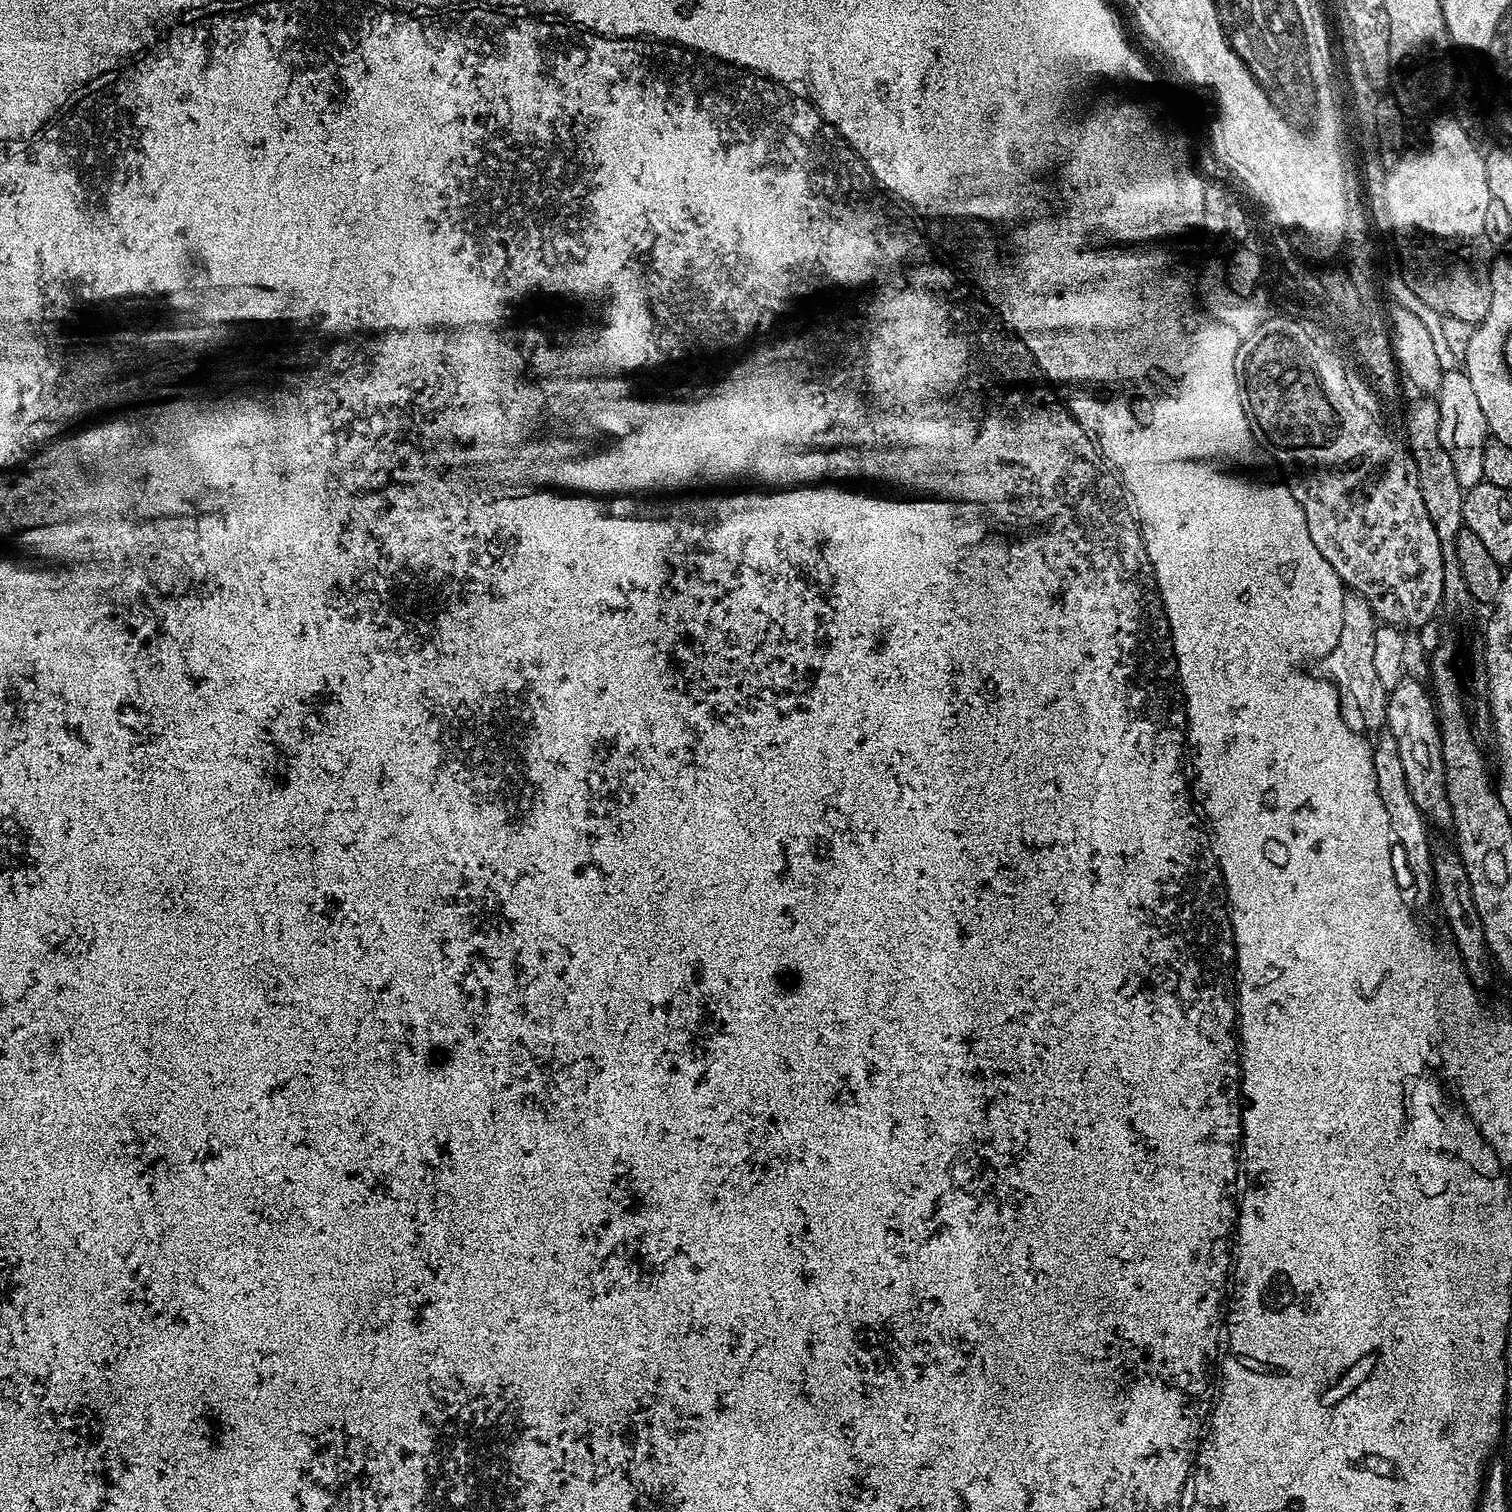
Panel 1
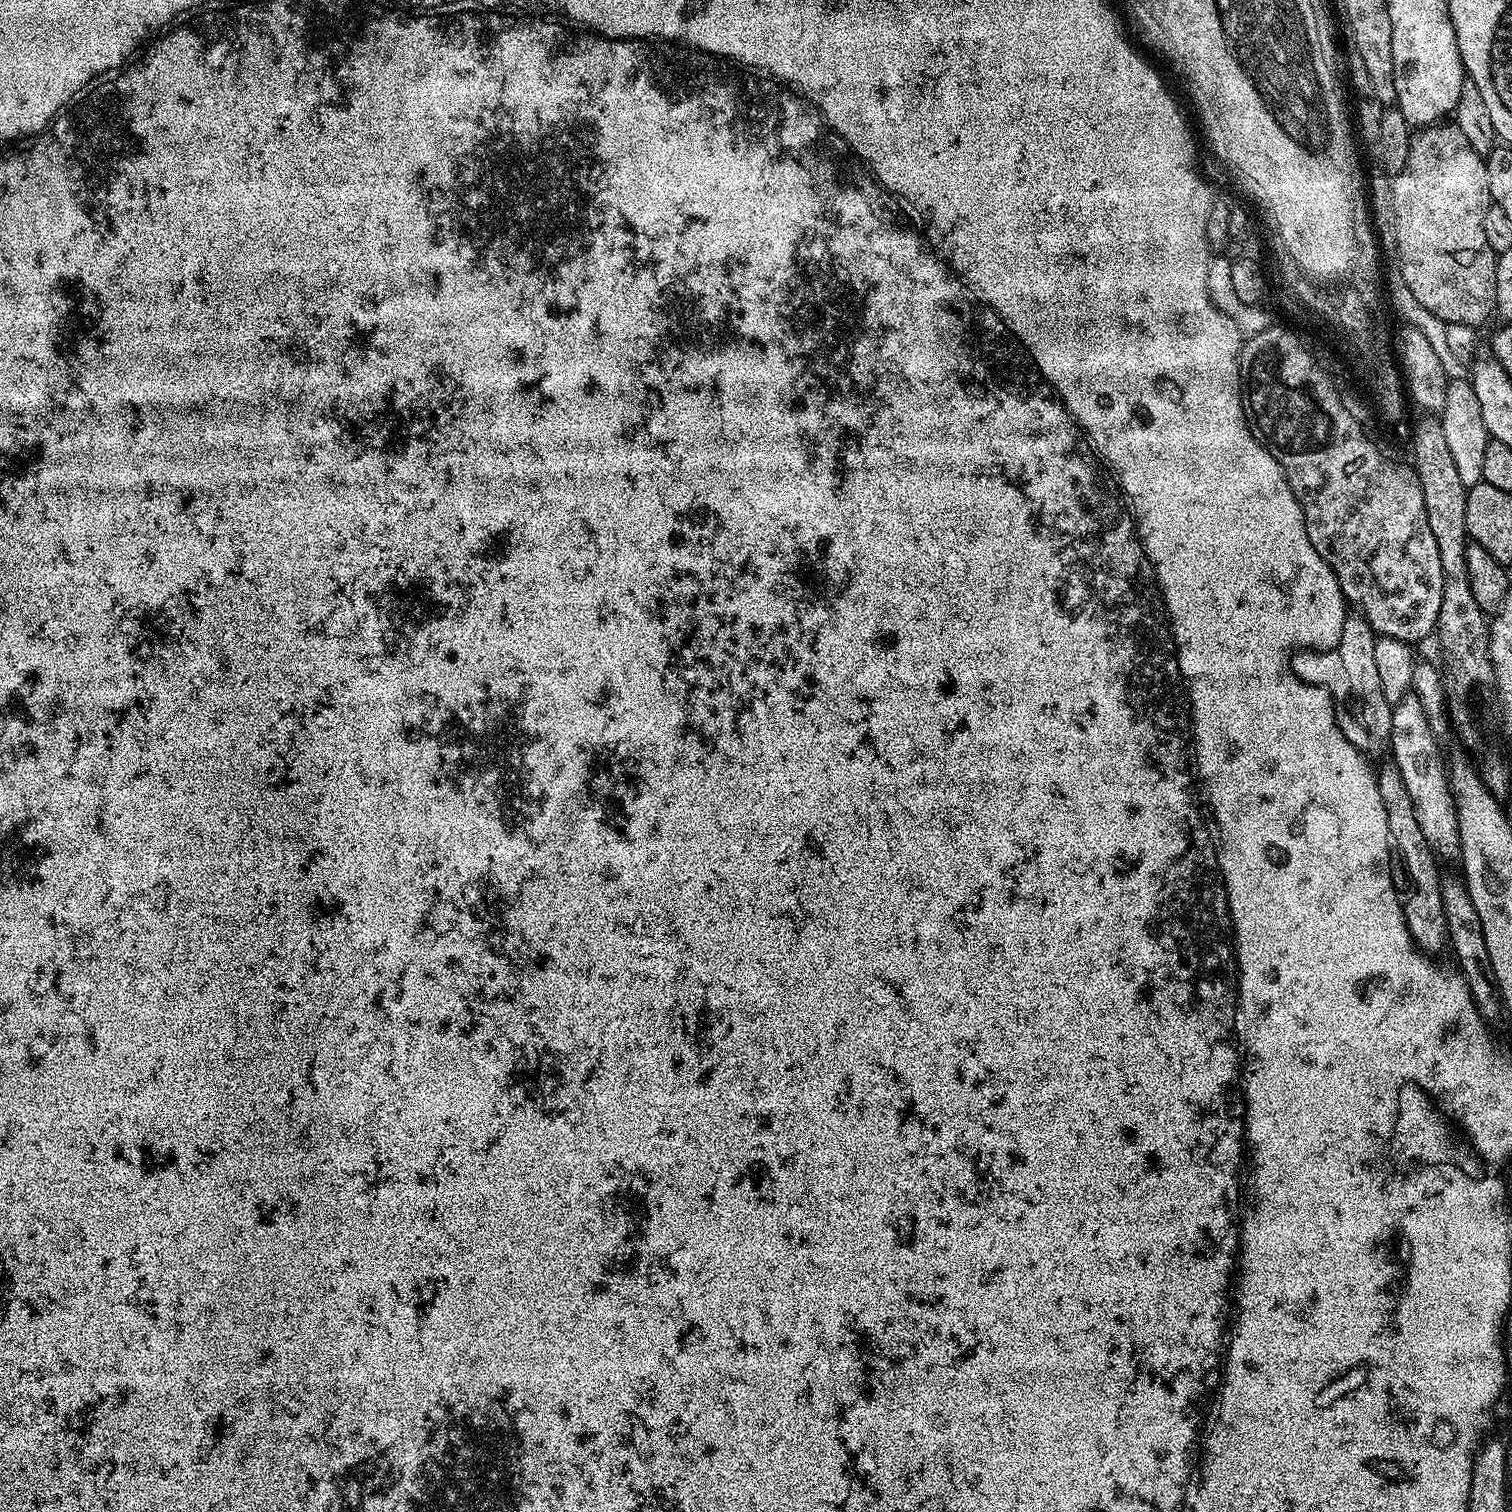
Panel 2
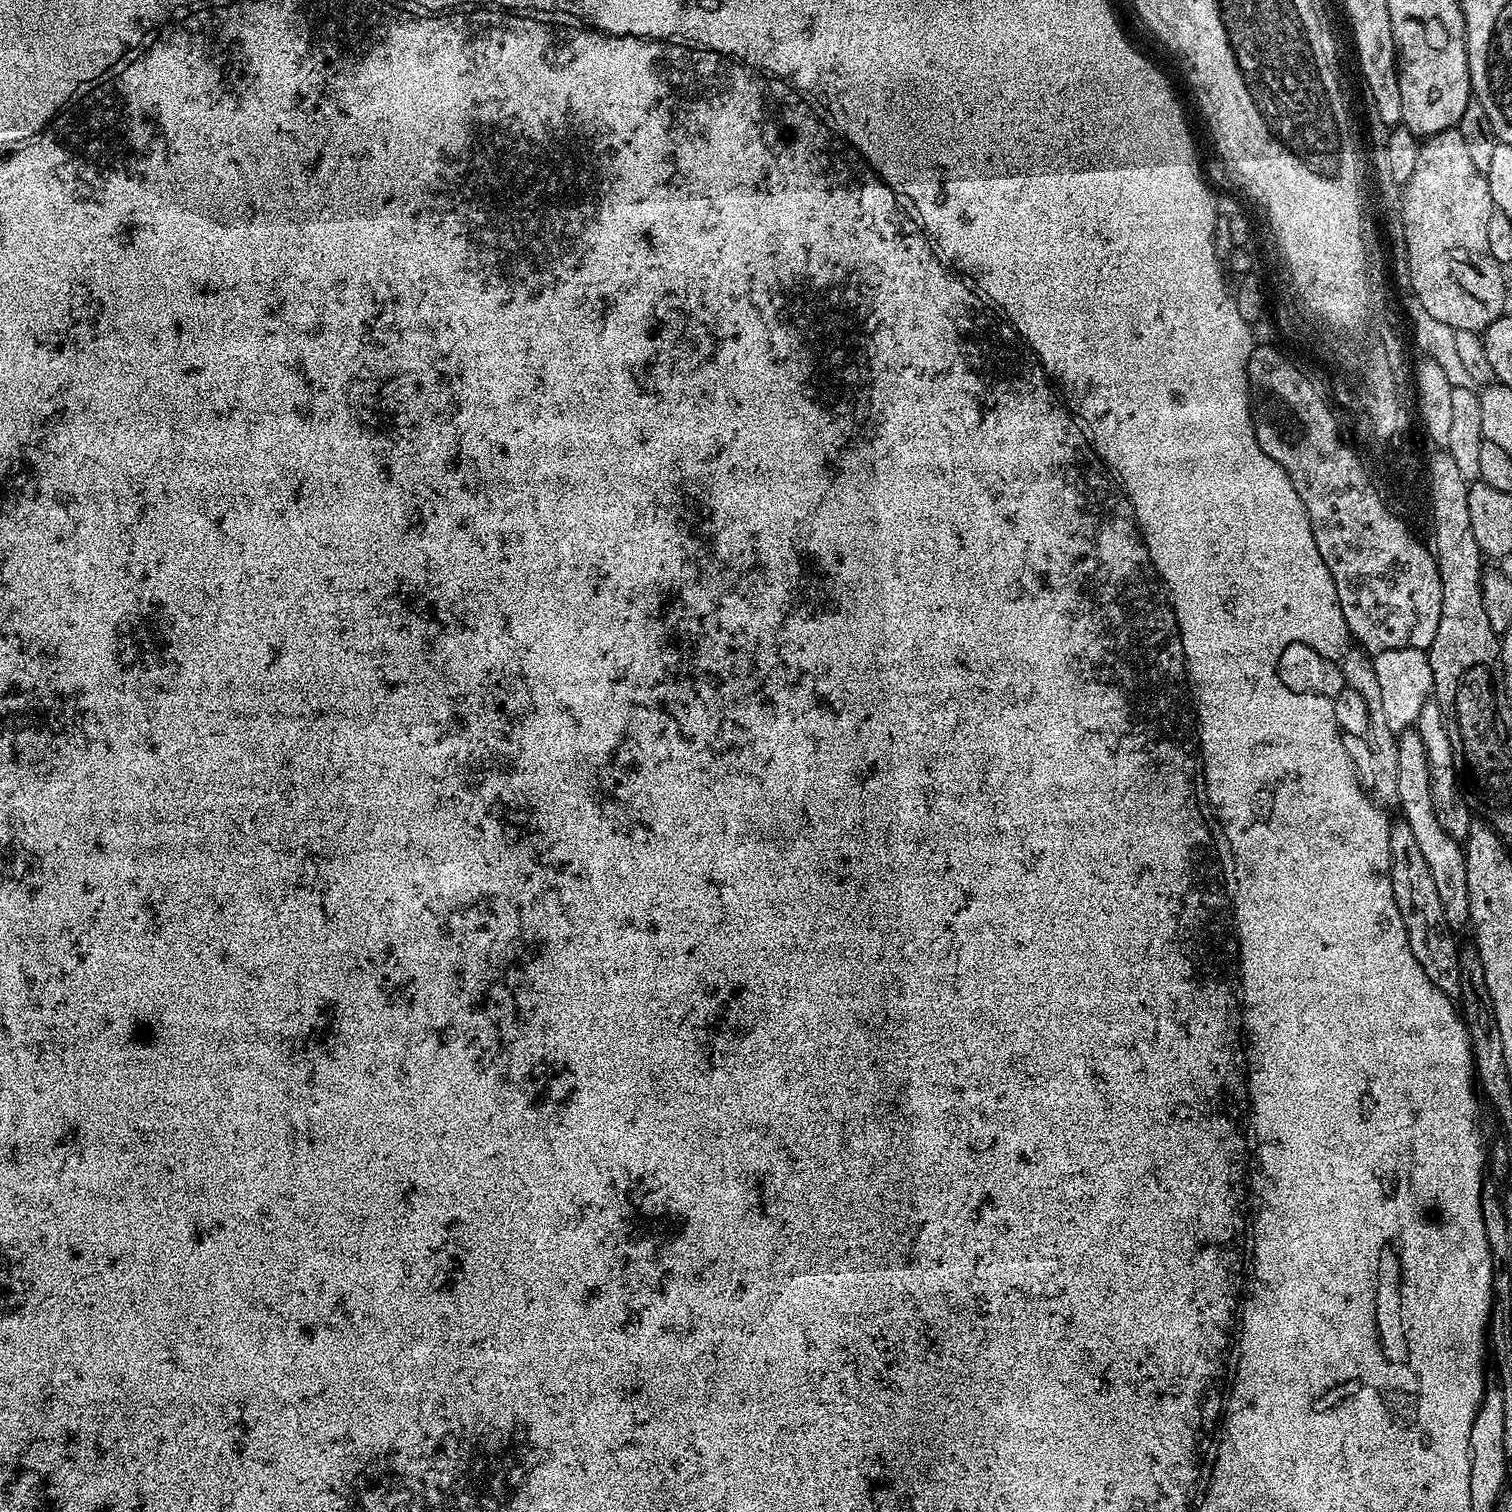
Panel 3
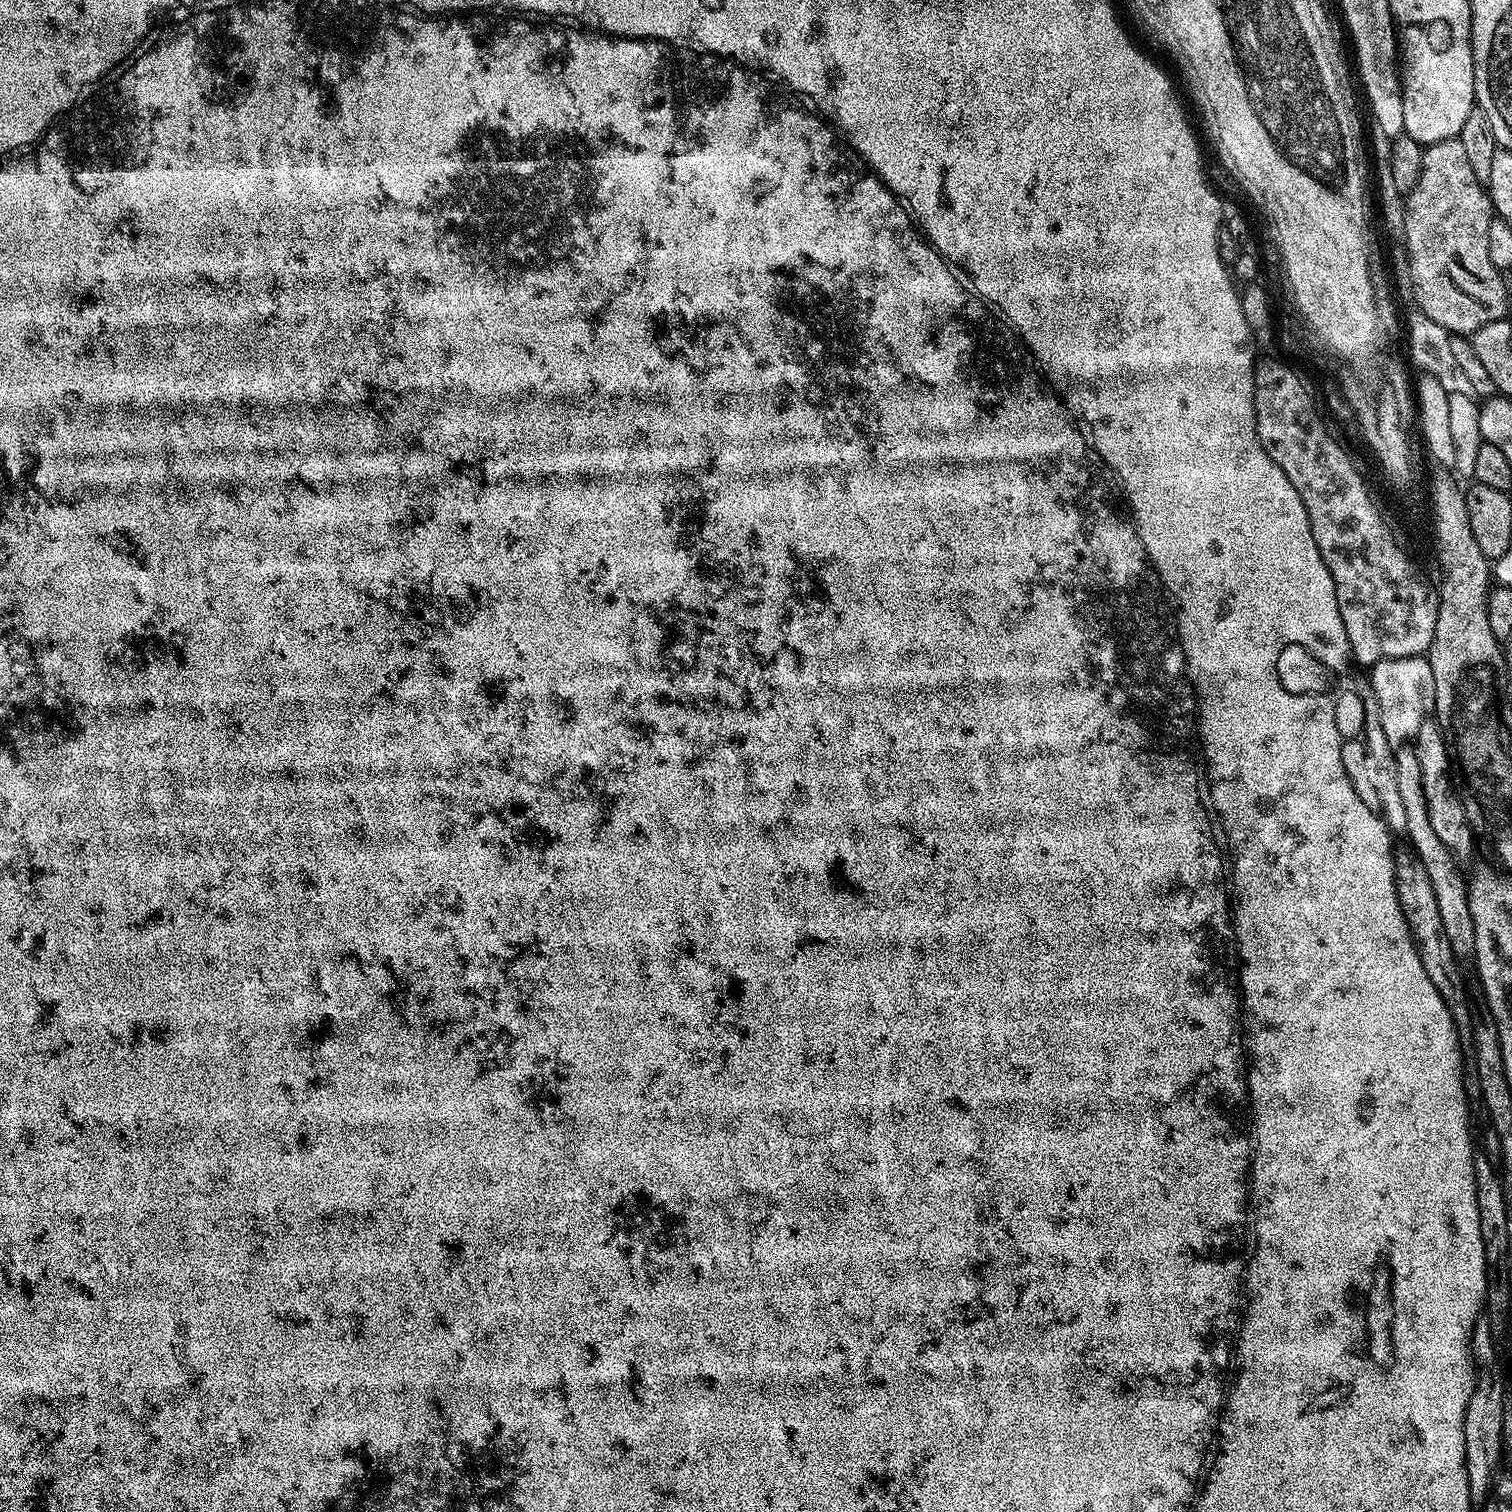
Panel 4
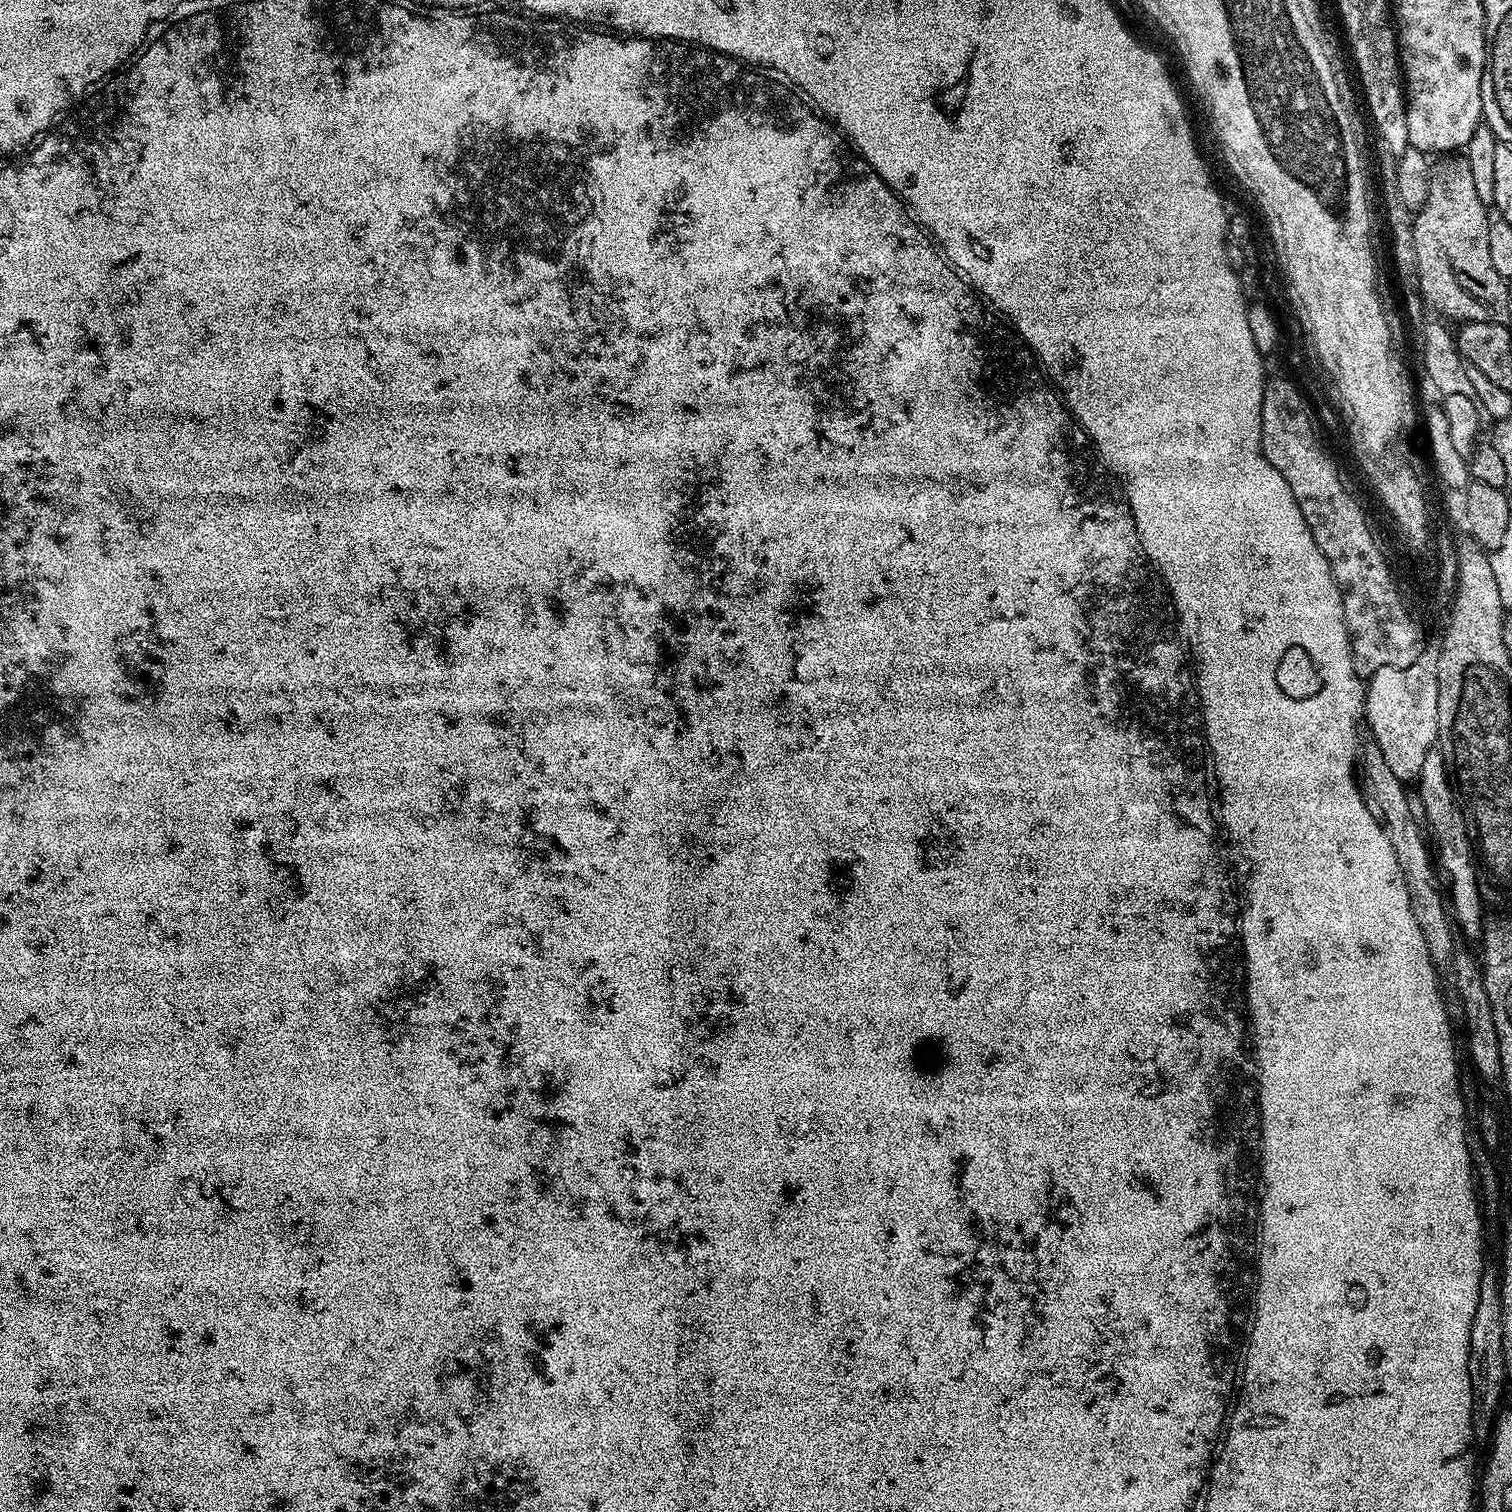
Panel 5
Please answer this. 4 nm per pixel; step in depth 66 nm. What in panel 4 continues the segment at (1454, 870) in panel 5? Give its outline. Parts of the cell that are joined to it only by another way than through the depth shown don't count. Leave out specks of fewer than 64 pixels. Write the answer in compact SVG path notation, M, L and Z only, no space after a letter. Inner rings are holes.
M1429 720L1422 724L1422 729L1414 741L1414 751L1418 758L1418 766L1421 767L1422 790L1426 797L1427 814L1433 825L1433 831L1437 832L1437 837L1445 843L1452 856L1457 861L1464 862L1471 856L1474 846L1476 847L1476 839L1466 818L1459 793L1453 784L1448 748L1435 721Z

